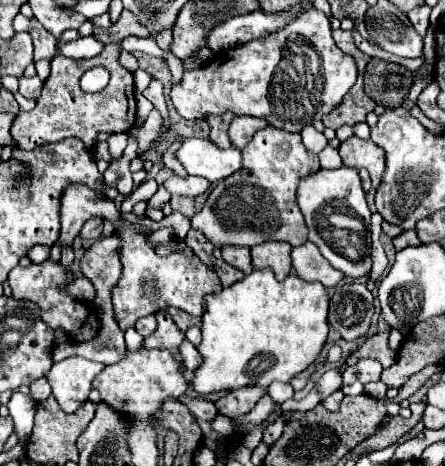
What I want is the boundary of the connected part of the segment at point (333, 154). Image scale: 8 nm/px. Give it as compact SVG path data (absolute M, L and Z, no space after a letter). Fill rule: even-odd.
M327 145L319 154L319 162L321 168L324 169L337 169L343 166L342 159L338 150Z

